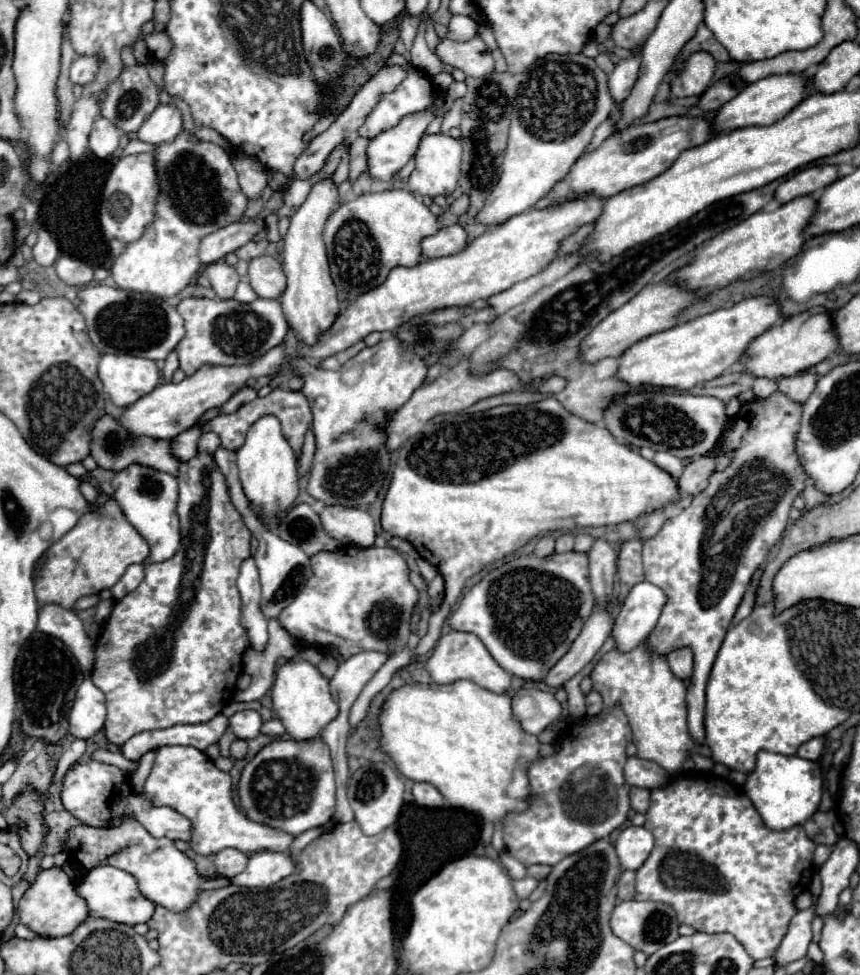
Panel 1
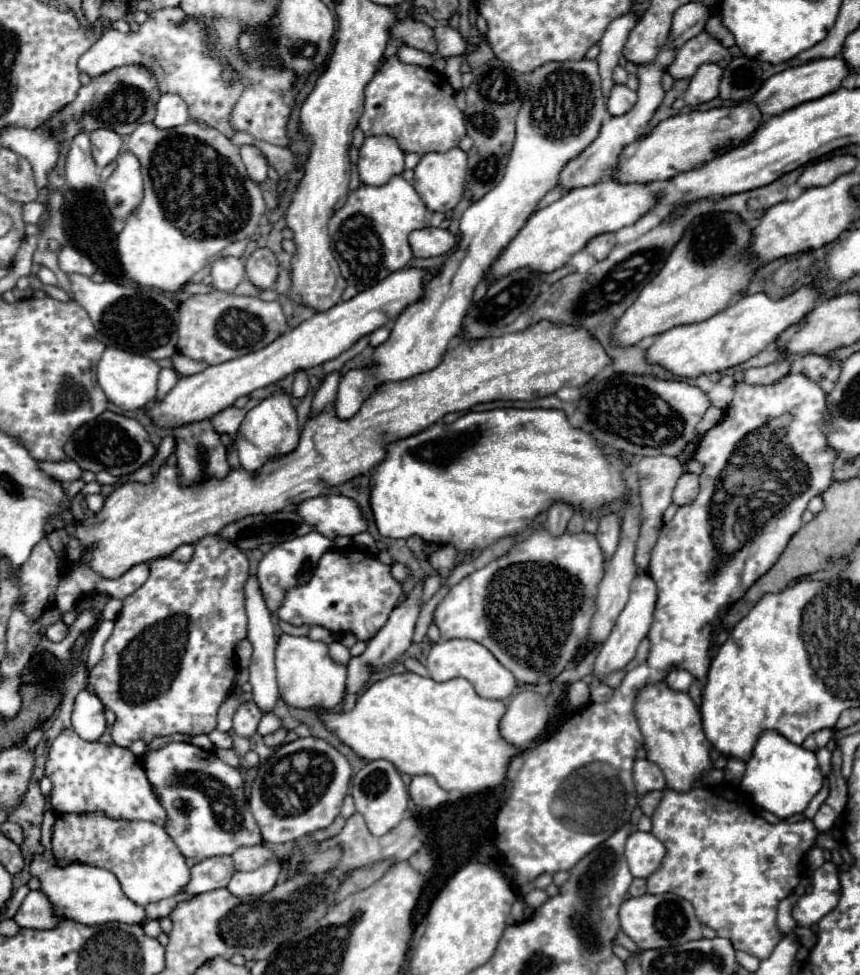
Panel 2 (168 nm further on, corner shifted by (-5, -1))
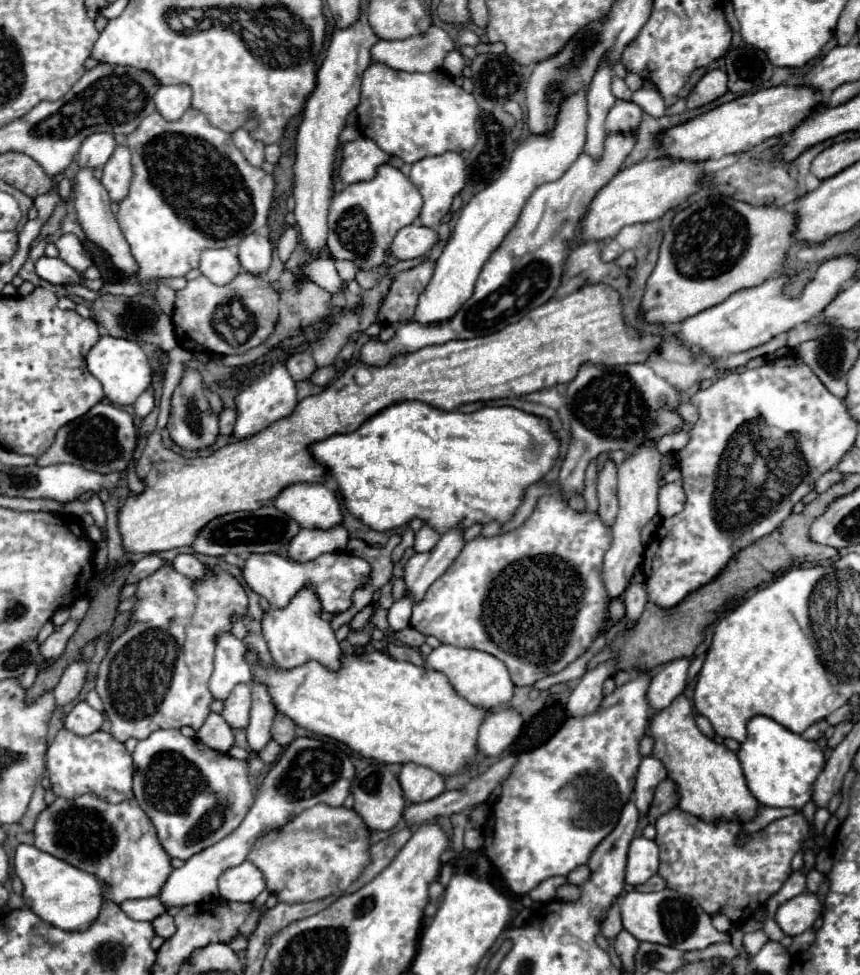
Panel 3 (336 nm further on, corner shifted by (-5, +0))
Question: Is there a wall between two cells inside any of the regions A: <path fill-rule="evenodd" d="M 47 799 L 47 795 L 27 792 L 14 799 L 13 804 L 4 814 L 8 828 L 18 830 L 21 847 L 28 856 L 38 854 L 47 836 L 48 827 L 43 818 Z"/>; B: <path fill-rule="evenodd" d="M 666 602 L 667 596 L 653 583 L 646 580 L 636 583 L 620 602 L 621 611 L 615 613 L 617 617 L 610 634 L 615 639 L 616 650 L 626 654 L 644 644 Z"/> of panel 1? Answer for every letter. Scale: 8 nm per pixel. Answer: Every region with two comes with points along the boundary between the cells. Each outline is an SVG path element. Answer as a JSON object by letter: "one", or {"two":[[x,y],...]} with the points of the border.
{"A":"one","B":"one"}

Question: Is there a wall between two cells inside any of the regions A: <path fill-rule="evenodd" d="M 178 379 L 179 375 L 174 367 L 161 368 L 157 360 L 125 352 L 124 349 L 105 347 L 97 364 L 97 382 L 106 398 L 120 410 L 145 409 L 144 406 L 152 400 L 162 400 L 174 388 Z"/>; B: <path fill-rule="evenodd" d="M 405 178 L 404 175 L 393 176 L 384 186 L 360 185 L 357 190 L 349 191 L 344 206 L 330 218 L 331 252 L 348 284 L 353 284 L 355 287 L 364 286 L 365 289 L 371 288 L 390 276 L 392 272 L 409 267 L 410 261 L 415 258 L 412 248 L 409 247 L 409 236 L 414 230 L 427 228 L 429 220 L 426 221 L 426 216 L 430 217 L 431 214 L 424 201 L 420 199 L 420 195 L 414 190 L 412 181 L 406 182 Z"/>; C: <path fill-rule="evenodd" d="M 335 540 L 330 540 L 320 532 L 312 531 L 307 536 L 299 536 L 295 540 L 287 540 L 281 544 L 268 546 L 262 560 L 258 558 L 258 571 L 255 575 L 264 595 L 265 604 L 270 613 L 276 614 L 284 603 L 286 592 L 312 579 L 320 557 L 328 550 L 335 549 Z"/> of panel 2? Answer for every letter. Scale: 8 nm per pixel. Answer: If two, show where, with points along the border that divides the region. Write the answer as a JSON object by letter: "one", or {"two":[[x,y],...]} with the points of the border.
{"A":{"two":[[161,368],[157,377],[155,398]]},"B":"one","C":"one"}

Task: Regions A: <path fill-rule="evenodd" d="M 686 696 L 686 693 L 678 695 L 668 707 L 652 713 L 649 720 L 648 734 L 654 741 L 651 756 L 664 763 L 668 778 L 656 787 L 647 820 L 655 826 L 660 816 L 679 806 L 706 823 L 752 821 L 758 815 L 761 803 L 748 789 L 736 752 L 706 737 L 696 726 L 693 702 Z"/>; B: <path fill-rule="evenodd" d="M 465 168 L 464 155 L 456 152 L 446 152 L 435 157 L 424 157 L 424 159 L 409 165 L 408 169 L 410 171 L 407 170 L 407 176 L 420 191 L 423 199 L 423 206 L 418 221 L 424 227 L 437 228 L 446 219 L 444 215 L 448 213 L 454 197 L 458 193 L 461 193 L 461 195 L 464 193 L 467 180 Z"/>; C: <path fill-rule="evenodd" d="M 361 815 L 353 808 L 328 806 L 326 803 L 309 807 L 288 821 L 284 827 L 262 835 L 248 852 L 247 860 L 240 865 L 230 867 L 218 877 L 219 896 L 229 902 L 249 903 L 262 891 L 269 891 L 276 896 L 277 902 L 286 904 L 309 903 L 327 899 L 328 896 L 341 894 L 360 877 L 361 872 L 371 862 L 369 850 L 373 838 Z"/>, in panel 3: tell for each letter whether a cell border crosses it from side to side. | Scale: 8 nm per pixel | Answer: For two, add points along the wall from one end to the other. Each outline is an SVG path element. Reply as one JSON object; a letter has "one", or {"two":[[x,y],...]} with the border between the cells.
{"A":{"two":[[668,778],[676,784],[676,789],[680,796],[678,799],[679,805]]},"B":"one","C":{"two":[[247,860],[261,872],[266,889]]}}

